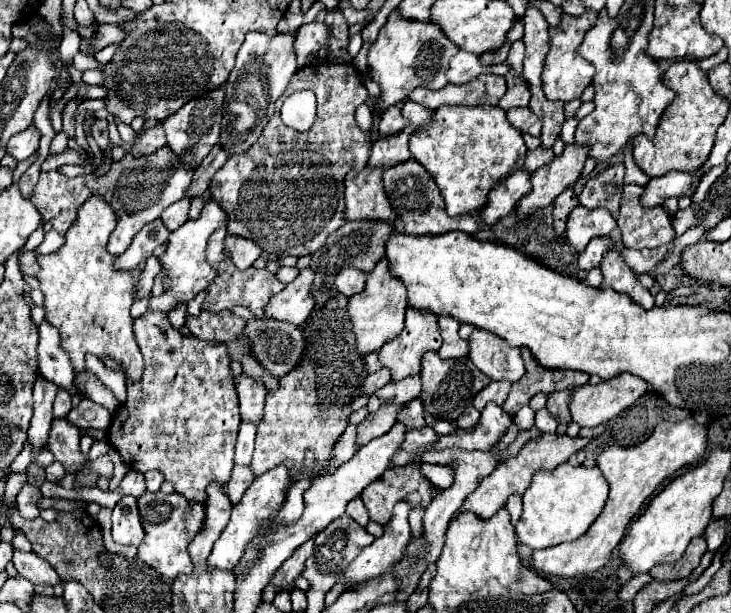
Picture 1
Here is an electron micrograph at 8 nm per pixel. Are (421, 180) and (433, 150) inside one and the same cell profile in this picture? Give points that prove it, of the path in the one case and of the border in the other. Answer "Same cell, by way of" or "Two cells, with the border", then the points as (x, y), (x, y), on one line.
Two cells, with the border (411, 157), (422, 164), (434, 177), (444, 199), (448, 216), (471, 215)

